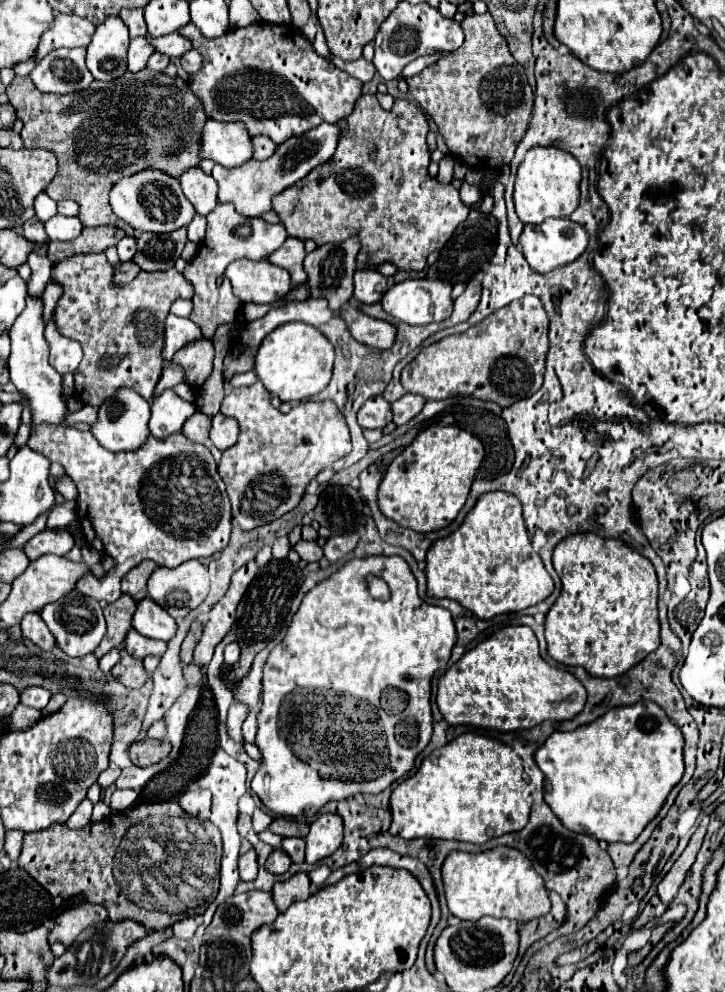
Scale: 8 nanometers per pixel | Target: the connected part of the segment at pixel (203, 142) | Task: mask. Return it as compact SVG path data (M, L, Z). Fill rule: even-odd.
M208 120L200 138L200 156L220 166L240 166L252 156L252 140L238 122Z

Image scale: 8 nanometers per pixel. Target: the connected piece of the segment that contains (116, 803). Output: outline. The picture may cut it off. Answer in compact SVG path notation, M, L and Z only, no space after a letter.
M114 790L112 798L110 798L110 808L116 812L128 810L134 802L136 802L138 794L134 790Z

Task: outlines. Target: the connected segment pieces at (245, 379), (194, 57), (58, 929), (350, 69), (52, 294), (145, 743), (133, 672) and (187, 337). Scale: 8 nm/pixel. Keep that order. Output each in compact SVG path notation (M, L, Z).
M250 370L250 372L244 372L244 374L236 374L232 380L230 380L230 388L234 388L234 386L250 386L250 384L254 384L254 382L258 382L258 376L256 376L256 372L254 370Z
M190 50L190 52L186 52L186 54L180 58L180 64L182 64L182 68L184 68L188 74L196 74L196 72L200 70L202 56L200 56L196 50Z
M74 904L68 910L60 912L56 918L56 924L50 932L50 944L54 942L62 942L64 946L70 946L74 942L74 938L90 924L98 924L102 920L106 920L106 908L100 904Z
M330 56L328 60L330 60L336 68L348 72L350 76L354 76L354 78L358 78L358 80L362 80L362 82L370 82L372 76L374 76L374 72L376 72L374 64L372 64L372 62L366 62L364 58L358 58L358 60L354 60L354 62L344 62L344 60L336 58L336 56Z
M50 278L48 284L46 284L46 288L44 288L44 304L56 306L56 302L60 300L60 292L62 292L62 288Z
M140 740L128 748L128 756L136 766L150 766L160 762L170 752L168 740Z
M122 648L122 660L112 668L112 676L122 682L126 688L142 688L148 680L148 674L144 670L144 662L136 660Z
M170 314L166 318L166 332L164 332L164 348L162 348L162 358L166 362L172 360L172 356L176 354L176 350L180 350L184 344L198 340L200 328L196 328L196 324L188 318L178 318L174 314Z

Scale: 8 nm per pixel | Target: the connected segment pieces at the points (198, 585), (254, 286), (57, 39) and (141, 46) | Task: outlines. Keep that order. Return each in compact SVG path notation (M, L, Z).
M198 560L178 568L158 566L148 580L148 596L172 618L188 616L208 596L208 568Z
M236 260L226 268L226 276L232 282L234 294L244 304L272 304L276 300L284 300L292 288L288 270L274 266L268 260Z
M56 14L52 28L42 34L42 40L38 44L38 50L34 54L36 64L52 50L58 48L76 48L76 46L88 46L94 36L94 24L76 16L76 14Z
M134 38L130 40L128 46L128 70L130 72L140 72L142 68L146 68L146 62L152 54L152 46L148 44L148 38Z

